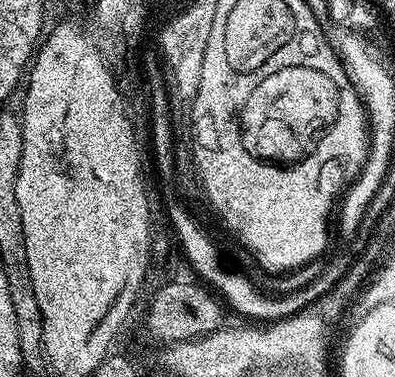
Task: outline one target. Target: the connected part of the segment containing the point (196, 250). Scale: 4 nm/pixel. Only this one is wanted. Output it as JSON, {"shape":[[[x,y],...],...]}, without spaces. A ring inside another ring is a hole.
{"shape":[[[177,211],[174,213],[173,231],[177,234],[177,239],[181,242],[181,247],[185,250],[185,255],[189,258],[190,265],[202,275],[200,278],[220,296],[224,306],[230,312],[233,310],[235,314],[242,315],[245,318],[242,320],[245,321],[260,321],[262,324],[266,324],[286,319],[292,315],[299,315],[302,311],[312,308],[314,306],[312,303],[316,299],[323,298],[325,294],[328,296],[343,274],[342,265],[340,266],[337,263],[329,261],[326,262],[325,271],[319,274],[319,277],[315,277],[315,281],[311,281],[306,288],[299,289],[297,292],[287,293],[280,297],[270,297],[256,288],[247,275],[242,274],[237,269],[228,271],[221,264],[221,259],[217,256],[216,245],[201,232],[200,225],[187,212]]]}

